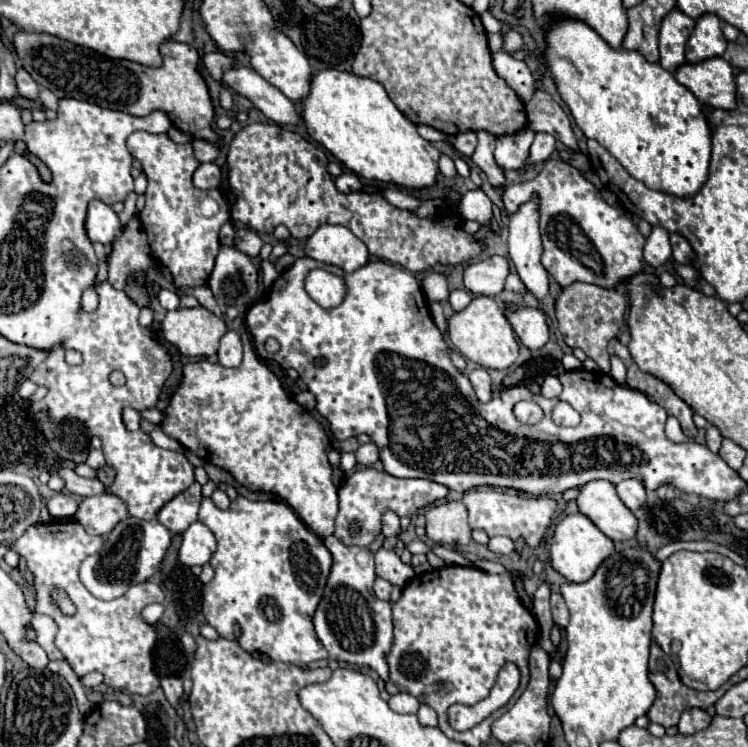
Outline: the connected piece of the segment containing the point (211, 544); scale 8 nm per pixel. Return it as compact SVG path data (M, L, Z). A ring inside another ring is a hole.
M193 522L183 532L179 560L185 566L203 566L209 562L215 548L217 544L215 544L215 536L211 534L211 530L201 522Z

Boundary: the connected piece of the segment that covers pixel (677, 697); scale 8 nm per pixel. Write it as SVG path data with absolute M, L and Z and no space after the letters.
M655 642L651 644L649 680L651 680L651 684L653 684L655 690L657 690L657 698L655 698L653 706L649 708L649 712L647 712L647 718L649 718L651 722L657 722L657 724L665 726L665 728L675 726L677 720L679 720L679 716L681 716L681 712L685 712L685 710L689 710L689 708L711 710L711 706L715 704L715 700L721 698L723 692L731 686L731 682L727 682L725 686L721 686L719 690L713 690L713 692L699 692L699 690L691 690L691 688L687 688L687 686L681 682L681 678L679 678L679 674L677 674L677 668L675 668L675 664L671 662L671 658L669 658L667 654L663 654L663 650L661 650Z

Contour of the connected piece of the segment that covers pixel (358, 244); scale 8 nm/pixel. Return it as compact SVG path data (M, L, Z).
M325 224L305 244L305 254L313 260L335 264L345 272L355 272L369 260L367 246L339 224Z

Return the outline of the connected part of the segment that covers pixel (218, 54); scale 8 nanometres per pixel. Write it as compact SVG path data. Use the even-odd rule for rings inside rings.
M215 50L215 52L207 52L207 54L203 56L203 64L205 64L205 68L211 72L213 78L221 80L223 72L235 66L235 60L233 60L231 54L225 54L225 52L221 52L221 50Z

